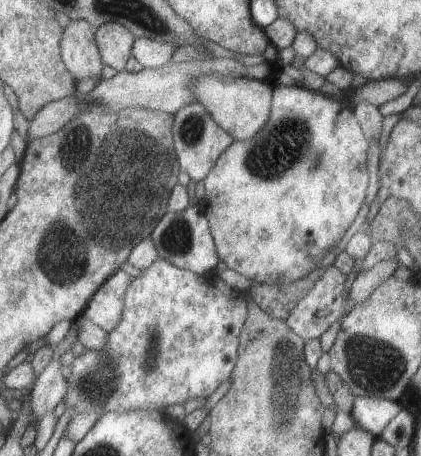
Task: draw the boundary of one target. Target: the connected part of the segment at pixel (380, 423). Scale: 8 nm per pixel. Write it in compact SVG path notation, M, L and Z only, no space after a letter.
M357 397L351 416L356 424L379 438L384 427L403 409L398 401Z

